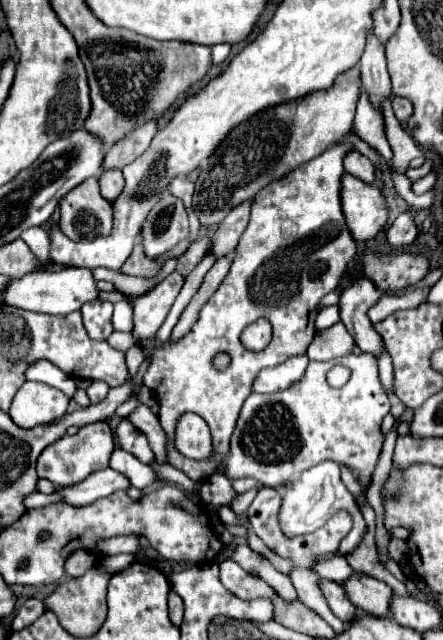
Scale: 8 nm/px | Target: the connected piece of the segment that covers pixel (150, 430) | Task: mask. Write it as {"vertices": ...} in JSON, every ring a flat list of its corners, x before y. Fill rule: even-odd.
{"vertices":[[139,406,137,410,133,410,129,416,127,416,129,422,133,422,147,438,149,438,149,444,155,452,155,458,159,464,165,464,167,462,167,450,165,450,165,432,157,420,157,416,149,410,149,408,143,408]]}

